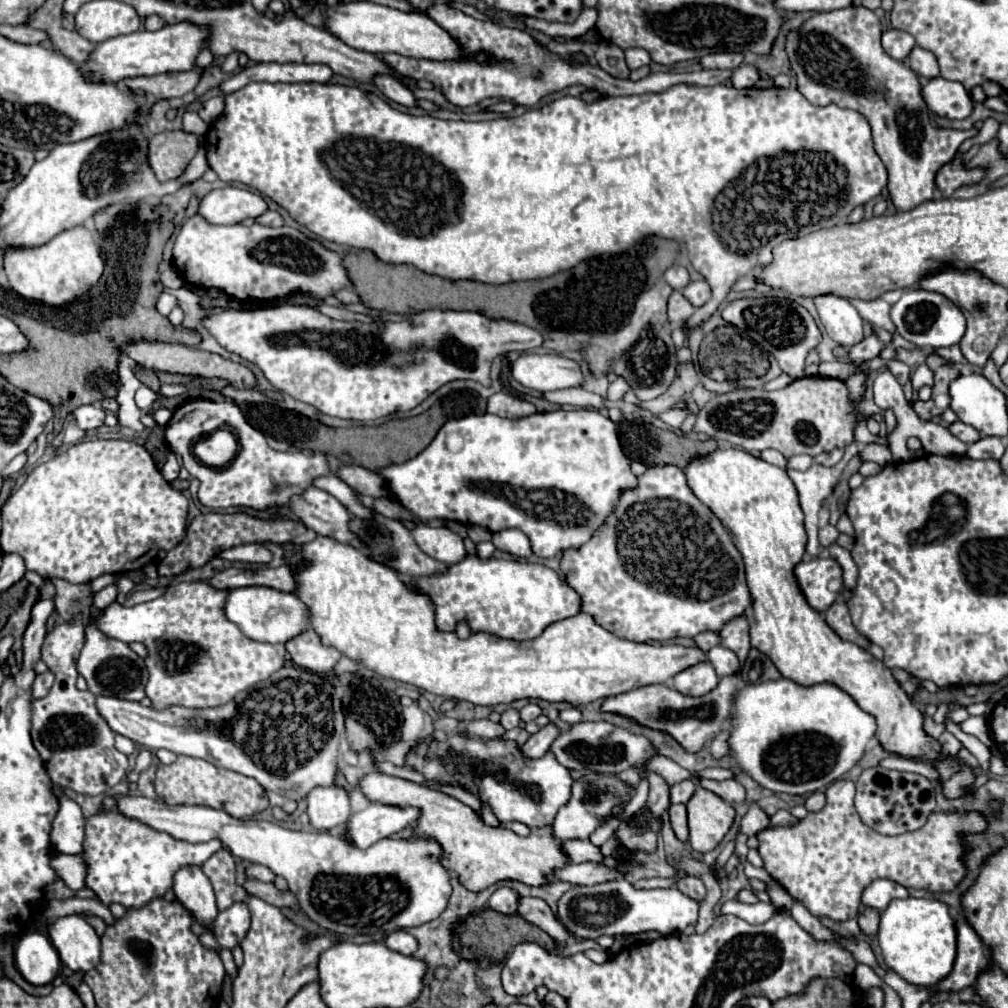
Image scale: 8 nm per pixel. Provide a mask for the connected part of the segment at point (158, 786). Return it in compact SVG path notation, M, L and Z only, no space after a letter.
M177 755L177 761L171 765L159 765L155 773L155 791L167 805L205 805L211 809L223 809L235 819L249 819L269 807L269 797L265 789L247 775L219 769L209 761Z

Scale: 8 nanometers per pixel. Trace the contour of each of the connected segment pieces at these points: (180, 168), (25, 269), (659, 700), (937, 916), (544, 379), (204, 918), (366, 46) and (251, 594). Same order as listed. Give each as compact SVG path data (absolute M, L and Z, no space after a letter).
M165 131L151 137L149 165L159 181L177 179L187 169L199 147L197 135L185 131Z
M85 225L67 229L39 247L5 249L5 273L9 277L11 287L27 299L45 301L57 307L69 303L71 299L91 289L103 275L103 269L105 269L105 261L99 255L97 237Z
M737 675L721 677L719 685L711 693L701 697L681 695L677 689L669 689L667 685L647 685L647 687L621 693L617 697L607 697L603 701L603 711L621 713L639 721L641 725L665 731L671 737L675 737L689 753L695 753L705 745L709 737L717 735L727 723L727 717L733 707L733 695L737 691L737 683L739 683Z
M893 899L881 915L877 939L885 965L911 985L929 987L945 979L957 953L957 929L949 907L937 899Z
M541 353L521 355L513 365L513 379L535 391L579 387L583 383L579 365L575 361Z
M189 865L179 869L179 873L175 873L173 891L199 923L209 925L217 917L219 911L215 905L215 893L211 881L199 867Z
M371 1L337 3L327 11L325 27L333 37L339 37L349 47L355 47L373 55L399 53L405 57L435 59L435 61L451 61L451 59L463 57L463 47L427 15L405 13Z
M271 587L231 589L227 593L223 613L231 623L235 623L243 631L243 635L247 635L253 641L287 643L295 635L309 629L307 607L293 593L283 593L283 591L277 591L277 589L271 589Z

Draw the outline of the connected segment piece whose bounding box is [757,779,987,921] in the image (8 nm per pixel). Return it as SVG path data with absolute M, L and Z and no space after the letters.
M839 779L827 787L825 795L827 795L827 803L821 811L807 813L805 819L801 819L797 825L791 827L767 827L757 833L757 839L759 839L765 871L811 915L831 917L835 921L847 921L851 917L857 917L861 905L861 893L875 879L891 879L907 889L915 887L915 889L927 889L931 893L953 891L955 885L965 875L965 867L961 865L961 855L963 855L961 833L965 831L977 833L977 831L985 831L987 827L985 817L979 813L969 813L969 815L931 813L921 829L889 837L869 829L859 819L853 807L853 797L855 797L853 781Z

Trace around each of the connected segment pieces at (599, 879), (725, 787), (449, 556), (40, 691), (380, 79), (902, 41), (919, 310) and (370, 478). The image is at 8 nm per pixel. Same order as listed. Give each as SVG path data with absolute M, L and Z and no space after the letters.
M565 863L553 871L555 881L567 881L573 885L595 885L611 879L619 879L619 869L607 869L601 863Z
M697 777L697 783L719 795L727 803L743 803L745 801L745 789L735 781L735 779L725 779L725 781L713 781L713 779L701 779Z
M419 523L413 529L413 539L421 547L423 553L427 553L429 557L441 563L451 565L465 557L463 539L447 527L429 527L429 525Z
M51 671L37 675L35 681L33 681L33 687L31 687L31 697L33 697L33 699L41 699L41 697L45 697L45 695L49 693L51 685L53 685L53 679L55 679L55 677L53 677Z
M375 75L373 77L373 85L385 95L385 97L389 97L391 101L395 101L395 103L401 103L401 105L405 105L405 107L415 107L415 95L403 85L403 83L399 83L393 75Z
M889 29L883 33L883 49L887 55L891 55L897 61L905 61L911 53L911 49L915 47L915 39L905 33L905 31L897 31L897 29Z
M905 289L901 299L891 307L891 321L897 333L917 347L949 347L959 343L965 333L965 317L959 307L947 297L925 289Z
M341 465L337 469L337 477L361 495L371 495L371 497L385 495L385 483L383 483L381 475L367 471L359 465Z

